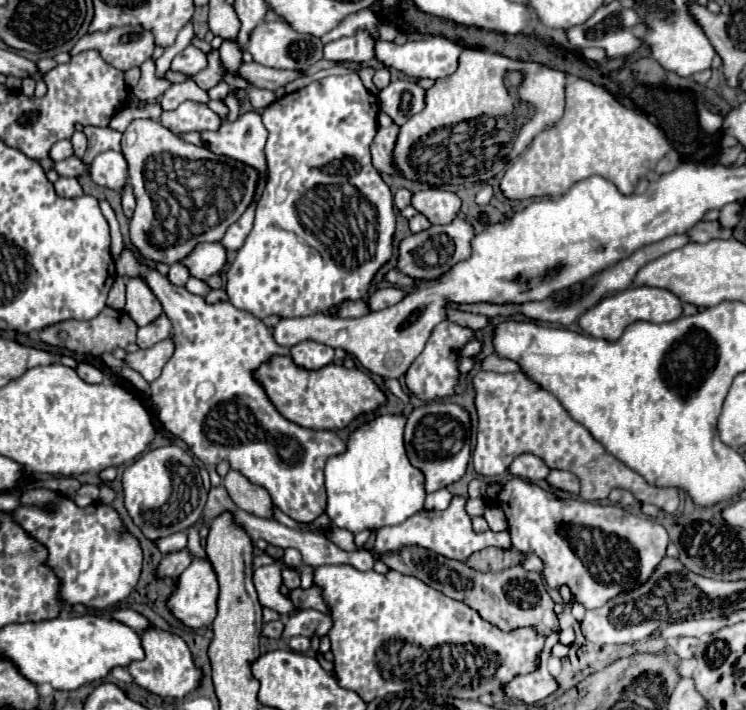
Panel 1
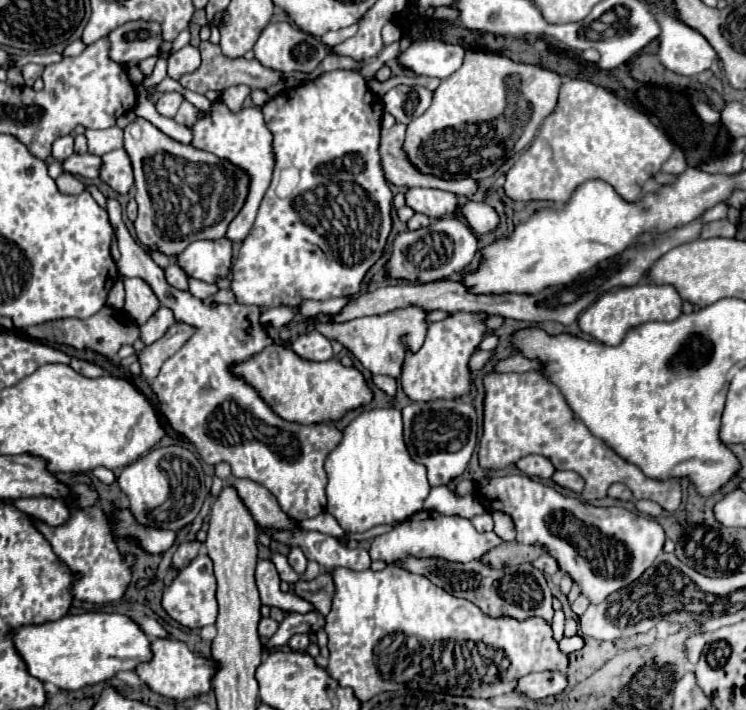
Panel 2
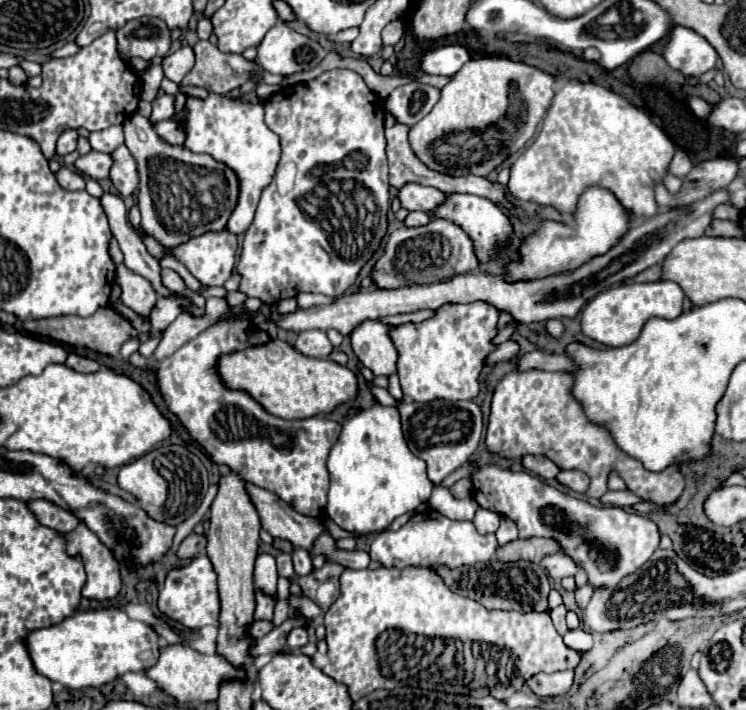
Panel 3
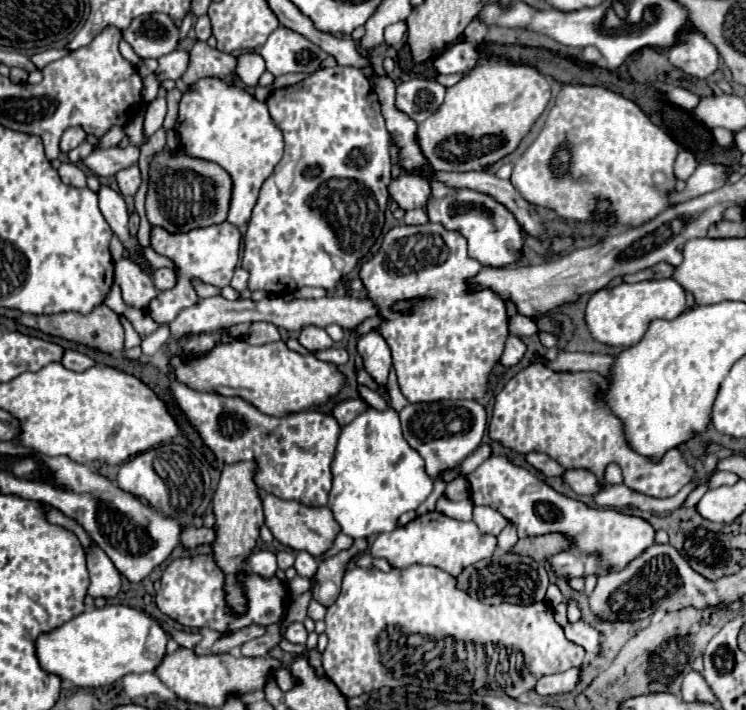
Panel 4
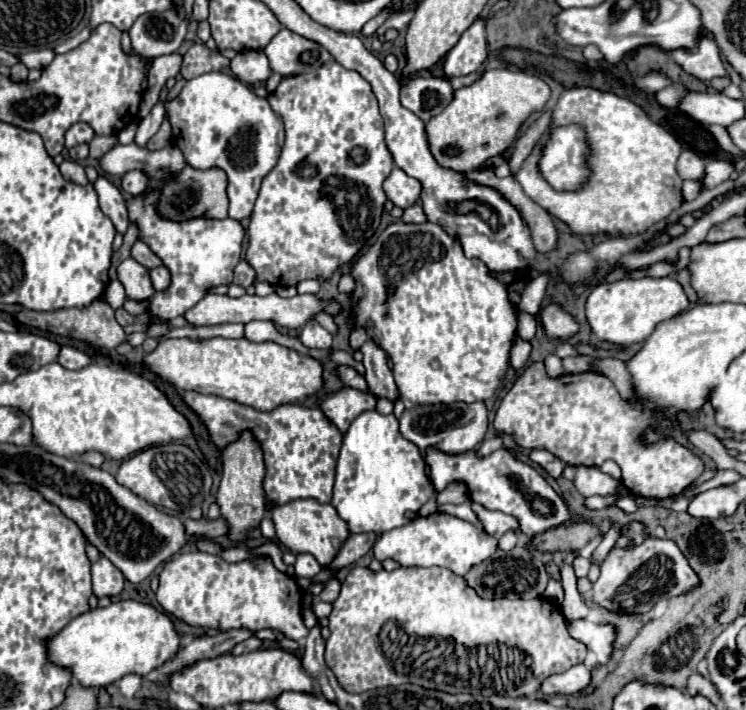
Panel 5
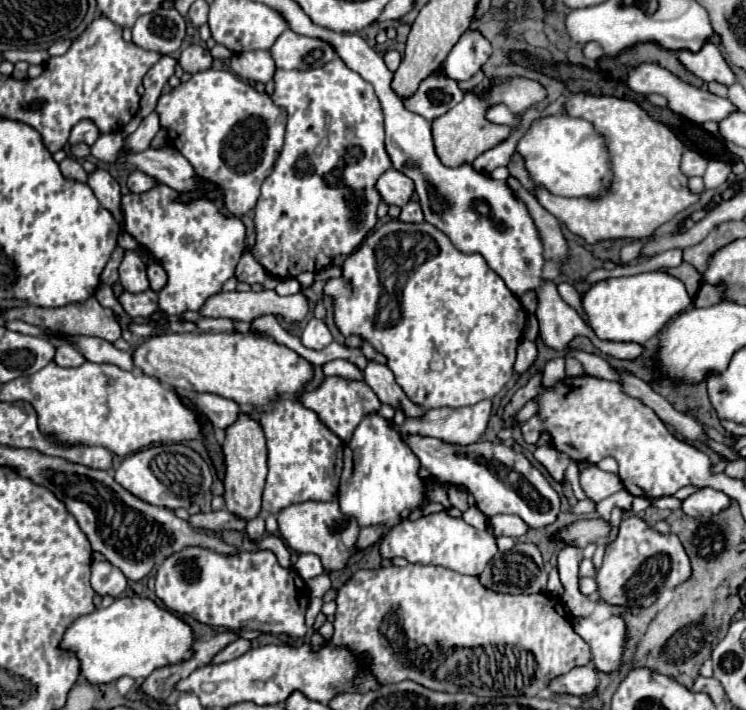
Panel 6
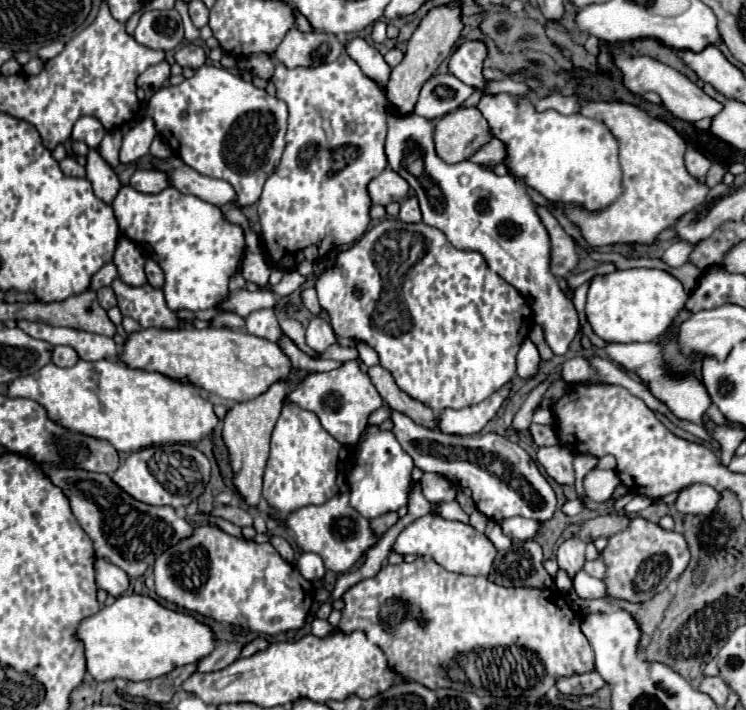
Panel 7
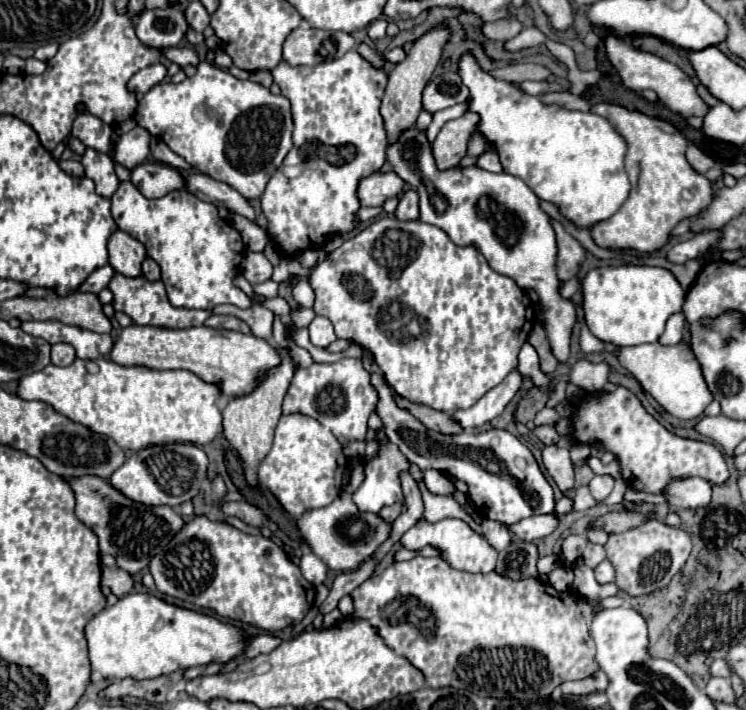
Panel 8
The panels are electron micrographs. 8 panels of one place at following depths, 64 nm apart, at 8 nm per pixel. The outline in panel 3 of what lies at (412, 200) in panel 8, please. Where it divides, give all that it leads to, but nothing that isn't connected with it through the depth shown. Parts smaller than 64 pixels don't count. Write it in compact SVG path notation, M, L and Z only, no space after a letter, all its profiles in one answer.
M410 212L404 220L406 226L424 226L430 222L430 214L428 212Z

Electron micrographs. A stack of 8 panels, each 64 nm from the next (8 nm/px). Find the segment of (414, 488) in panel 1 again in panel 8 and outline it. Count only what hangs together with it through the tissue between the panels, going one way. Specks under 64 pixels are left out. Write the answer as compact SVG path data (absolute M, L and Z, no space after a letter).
M380 446L376 458L366 458L366 480L352 494L360 512L380 512L382 506L390 506L402 498L398 472L408 470L408 460L398 446Z

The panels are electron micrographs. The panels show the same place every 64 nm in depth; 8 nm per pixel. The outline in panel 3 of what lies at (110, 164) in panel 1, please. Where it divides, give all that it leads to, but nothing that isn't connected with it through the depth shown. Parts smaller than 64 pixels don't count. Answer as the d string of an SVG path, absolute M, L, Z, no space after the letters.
M125 144L112 152L112 158L114 158L114 166L110 170L110 178L114 186L122 196L132 196L132 192L140 184L140 176L136 174L136 160L132 158Z

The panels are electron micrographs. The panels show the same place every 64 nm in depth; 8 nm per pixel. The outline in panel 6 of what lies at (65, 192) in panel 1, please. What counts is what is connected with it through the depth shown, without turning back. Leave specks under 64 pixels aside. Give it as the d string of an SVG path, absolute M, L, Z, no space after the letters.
M64 158L60 162L60 170L66 178L72 178L72 180L78 180L78 182L86 182L86 170L80 166L78 160L74 158Z

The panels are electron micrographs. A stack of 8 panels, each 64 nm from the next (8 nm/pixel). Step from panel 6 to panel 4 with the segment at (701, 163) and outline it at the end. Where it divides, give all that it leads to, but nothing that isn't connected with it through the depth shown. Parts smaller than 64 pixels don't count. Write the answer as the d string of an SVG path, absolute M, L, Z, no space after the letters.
M680 150L678 158L676 158L676 164L674 164L676 178L678 180L688 180L694 174L696 168L698 168L698 160L694 158L694 154L688 152L688 150Z

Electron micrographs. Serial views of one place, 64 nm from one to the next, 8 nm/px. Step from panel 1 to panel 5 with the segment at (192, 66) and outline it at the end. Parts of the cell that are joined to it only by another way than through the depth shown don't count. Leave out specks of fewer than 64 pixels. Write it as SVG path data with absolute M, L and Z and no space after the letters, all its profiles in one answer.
M168 54L168 56L160 56L154 60L150 72L148 72L148 88L146 94L140 102L140 114L148 114L152 110L152 106L156 106L156 102L160 100L160 90L164 88L168 78L174 78L180 72L180 64L182 64L182 56L180 54Z

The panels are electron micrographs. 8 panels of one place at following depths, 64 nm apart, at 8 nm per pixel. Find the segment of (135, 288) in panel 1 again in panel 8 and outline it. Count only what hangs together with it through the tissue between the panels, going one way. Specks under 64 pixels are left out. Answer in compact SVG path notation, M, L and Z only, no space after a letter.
M116 230L108 240L110 266L124 276L140 276L140 264L146 258L144 244L124 230Z

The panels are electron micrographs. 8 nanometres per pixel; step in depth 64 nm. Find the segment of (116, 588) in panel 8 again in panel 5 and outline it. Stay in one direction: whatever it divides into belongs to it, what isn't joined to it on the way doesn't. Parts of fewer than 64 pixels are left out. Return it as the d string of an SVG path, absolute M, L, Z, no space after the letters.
M102 556L96 564L92 564L92 590L98 598L118 596L122 588L124 588L124 576L108 558Z

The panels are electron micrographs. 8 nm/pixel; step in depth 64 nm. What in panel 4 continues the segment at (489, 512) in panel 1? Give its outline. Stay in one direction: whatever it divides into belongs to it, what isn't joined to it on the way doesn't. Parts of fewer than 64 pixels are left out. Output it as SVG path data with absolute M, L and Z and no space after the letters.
M508 524L508 526L500 532L500 536L498 536L498 548L504 550L504 552L510 552L512 546L516 546L516 542L518 542L516 528L514 528L514 524Z

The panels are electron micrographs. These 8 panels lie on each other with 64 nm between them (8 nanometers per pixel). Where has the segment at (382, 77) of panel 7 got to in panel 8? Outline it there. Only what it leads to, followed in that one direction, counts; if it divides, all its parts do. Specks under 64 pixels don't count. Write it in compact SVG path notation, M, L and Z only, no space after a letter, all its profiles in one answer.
M360 44L356 50L358 50L358 52L360 52L360 54L362 54L362 56L364 56L368 62L372 62L374 66L378 66L378 68L382 68L382 66L384 66L384 60L382 60L382 58L376 54L376 50L372 50L370 46Z

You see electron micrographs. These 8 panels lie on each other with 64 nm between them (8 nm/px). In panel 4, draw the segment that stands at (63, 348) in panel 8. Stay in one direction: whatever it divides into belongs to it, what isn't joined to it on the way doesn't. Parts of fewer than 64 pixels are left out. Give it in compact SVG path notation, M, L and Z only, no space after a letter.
M66 350L62 356L62 366L66 366L68 370L74 370L74 372L82 372L82 370L94 366L94 360L76 350Z

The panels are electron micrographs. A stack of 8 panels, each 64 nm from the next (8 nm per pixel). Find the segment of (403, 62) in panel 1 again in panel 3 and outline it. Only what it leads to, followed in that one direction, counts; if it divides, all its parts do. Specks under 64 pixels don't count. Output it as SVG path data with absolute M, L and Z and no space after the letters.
M448 44L448 46L432 46L426 50L422 58L422 70L426 74L442 74L442 76L454 76L458 68L462 68L470 60L470 52L460 44Z

